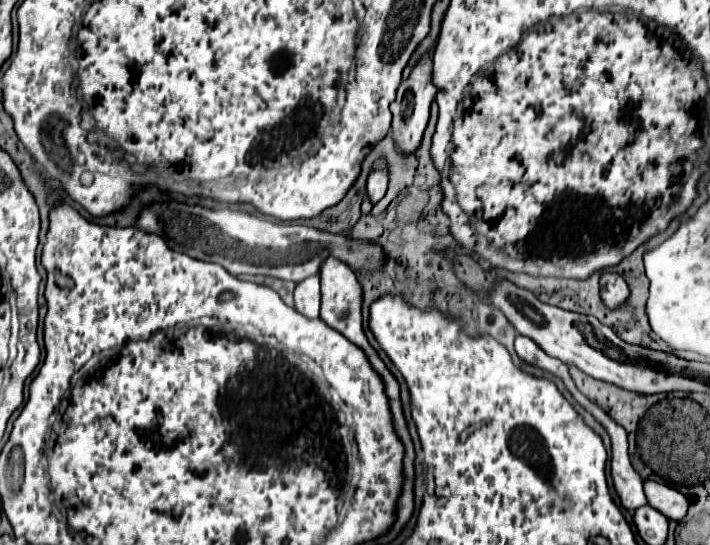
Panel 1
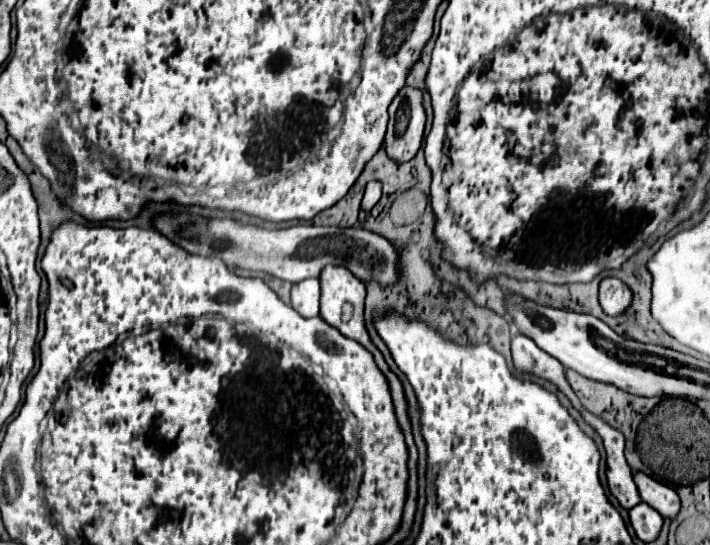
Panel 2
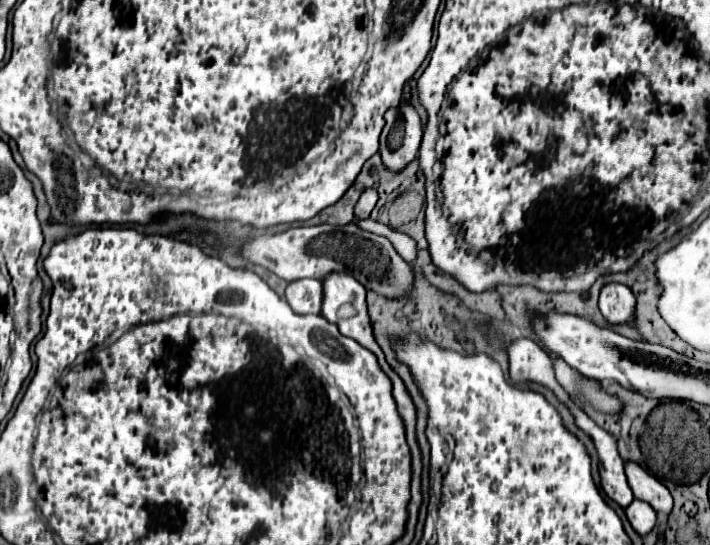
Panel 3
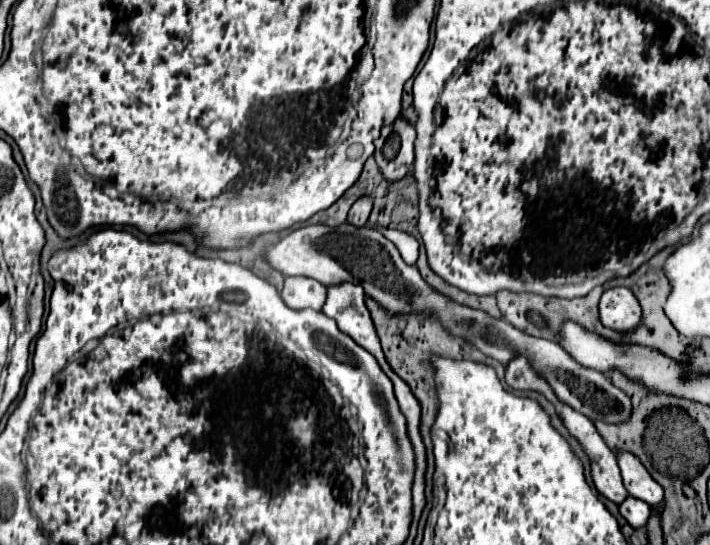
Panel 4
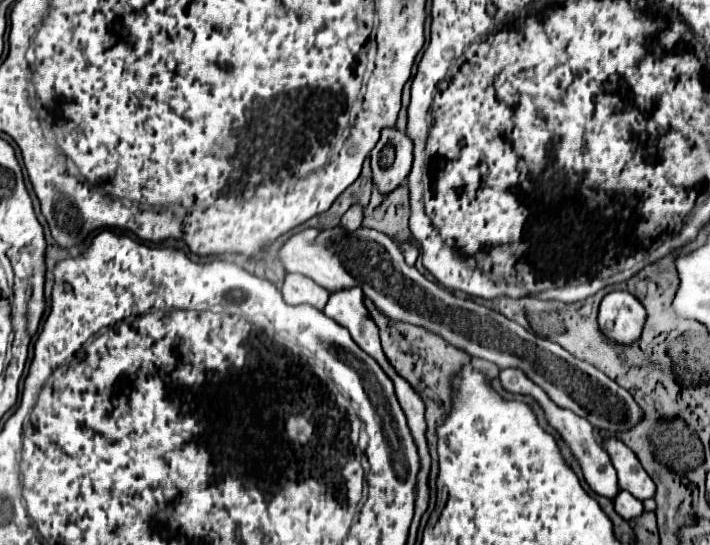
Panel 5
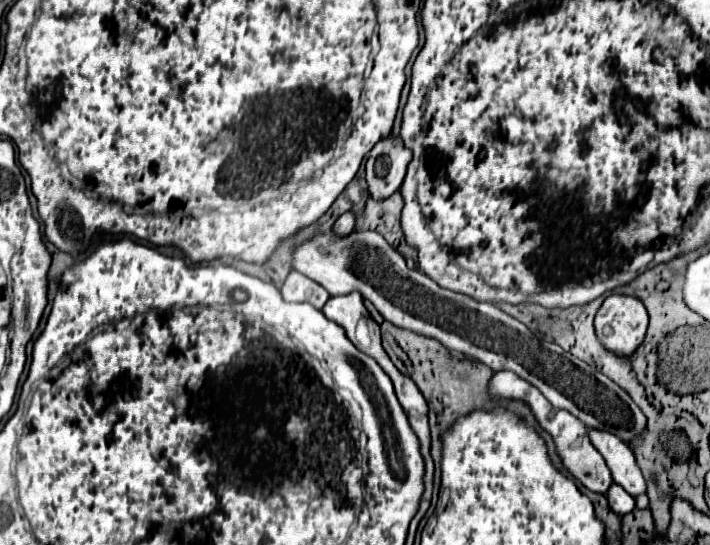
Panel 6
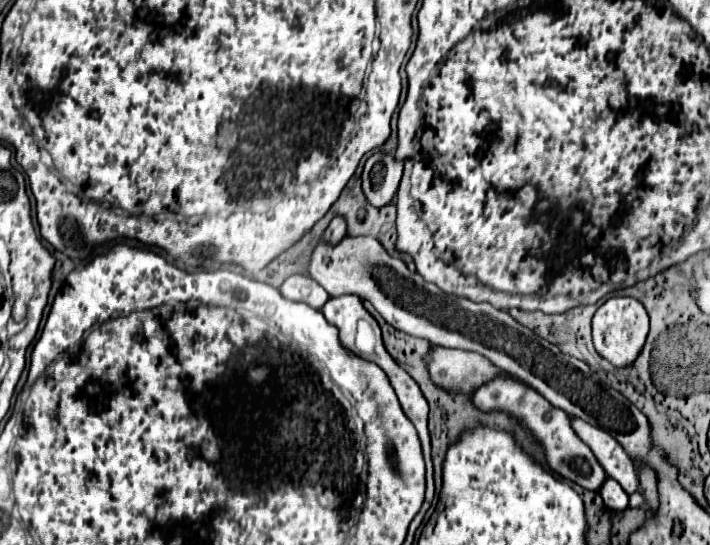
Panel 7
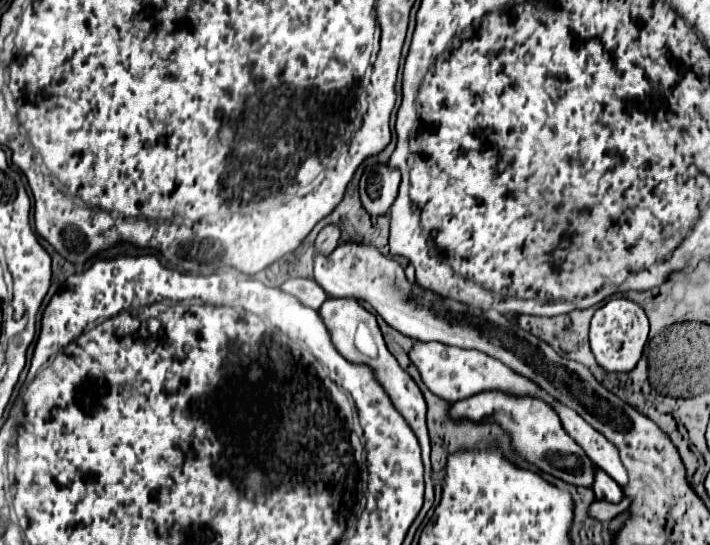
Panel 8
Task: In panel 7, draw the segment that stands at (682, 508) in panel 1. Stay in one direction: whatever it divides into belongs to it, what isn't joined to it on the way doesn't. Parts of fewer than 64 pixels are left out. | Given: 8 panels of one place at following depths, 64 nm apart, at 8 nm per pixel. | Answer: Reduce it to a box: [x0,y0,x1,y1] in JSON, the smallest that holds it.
[570,416,640,494]

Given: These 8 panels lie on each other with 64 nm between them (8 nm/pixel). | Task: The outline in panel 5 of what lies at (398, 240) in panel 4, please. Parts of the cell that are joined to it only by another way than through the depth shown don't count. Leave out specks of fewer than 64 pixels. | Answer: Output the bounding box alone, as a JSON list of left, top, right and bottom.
[400,243,420,266]

